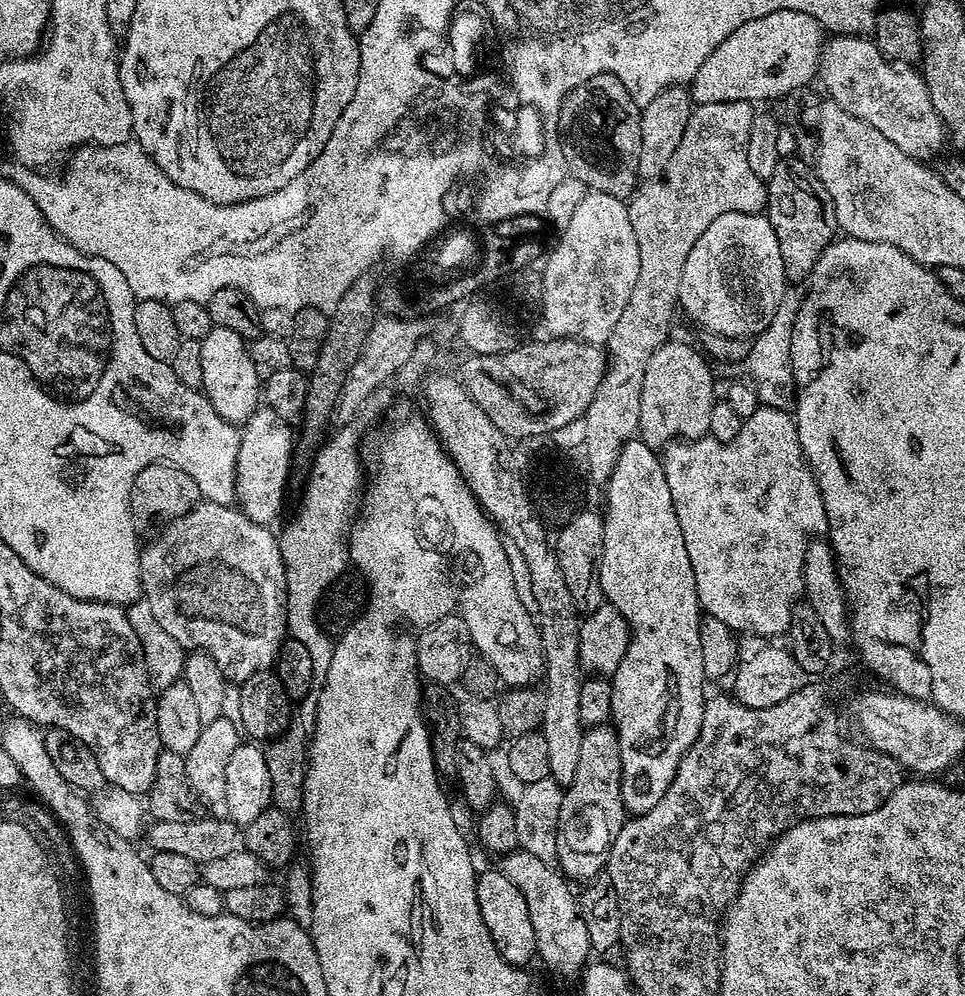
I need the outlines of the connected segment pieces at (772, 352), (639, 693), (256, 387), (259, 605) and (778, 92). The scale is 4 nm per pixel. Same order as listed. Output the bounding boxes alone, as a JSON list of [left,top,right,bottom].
[[744,282,807,411],[600,438,706,814],[200,326,262,426],[140,502,288,685],[690,10,822,104]]

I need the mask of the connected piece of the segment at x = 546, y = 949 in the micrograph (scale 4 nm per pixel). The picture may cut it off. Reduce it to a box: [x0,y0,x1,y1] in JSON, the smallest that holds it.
[498,850,593,976]

